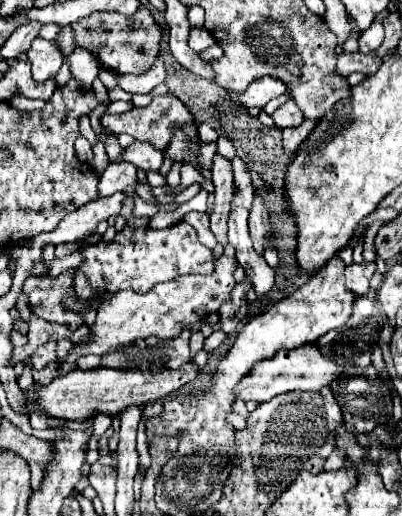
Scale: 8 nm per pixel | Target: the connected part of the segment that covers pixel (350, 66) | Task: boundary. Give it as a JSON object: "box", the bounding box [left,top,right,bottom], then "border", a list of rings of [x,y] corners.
{"box":[337,52,381,76],"border":[[[375,52],[371,54],[339,54],[337,70],[341,76],[347,76],[351,72],[363,72],[363,74],[375,74],[375,70],[381,66],[381,62],[375,62]]]}

